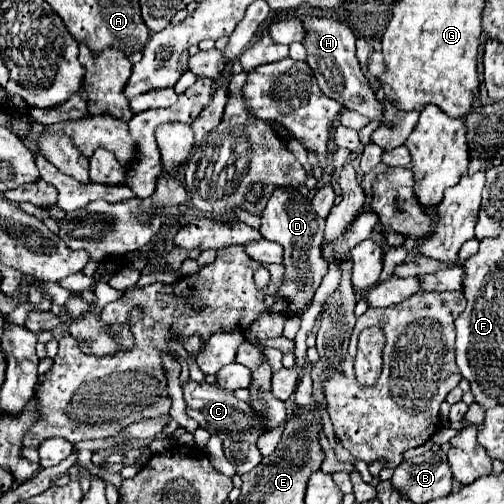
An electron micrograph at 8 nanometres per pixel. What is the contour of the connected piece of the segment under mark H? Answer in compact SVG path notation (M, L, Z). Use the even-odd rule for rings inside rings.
M304 17L302 23L306 27L306 37L302 41L302 45L308 51L306 63L314 71L322 93L328 95L330 99L336 99L346 109L358 111L370 119L382 117L382 105L376 101L374 91L370 89L368 79L364 77L362 67L356 59L356 47L354 47L356 37L350 31L350 27L346 27L334 19L326 19L326 17Z

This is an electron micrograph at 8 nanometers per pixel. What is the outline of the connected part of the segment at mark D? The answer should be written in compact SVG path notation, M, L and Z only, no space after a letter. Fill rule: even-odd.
M276 189L260 217L260 233L268 241L276 241L284 247L284 283L276 295L288 303L288 317L300 317L314 301L314 293L322 283L322 277L328 271L328 263L322 257L322 233L324 233L324 219L316 215L312 201L300 195L298 191L284 191Z

